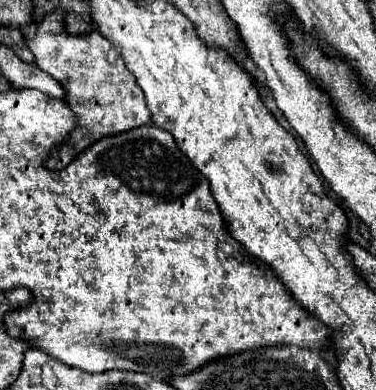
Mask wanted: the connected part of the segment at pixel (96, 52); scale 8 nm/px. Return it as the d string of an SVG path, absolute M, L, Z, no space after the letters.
M41 24L35 30L35 36L31 40L25 40L25 44L35 56L35 66L39 66L63 86L65 102L75 114L75 128L71 130L67 140L61 142L61 146L51 150L45 168L59 170L95 140L121 134L149 122L151 114L147 110L139 84L133 80L133 74L127 70L121 56L117 56L117 60L109 60L113 44L99 30L73 36L67 32L49 32Z

